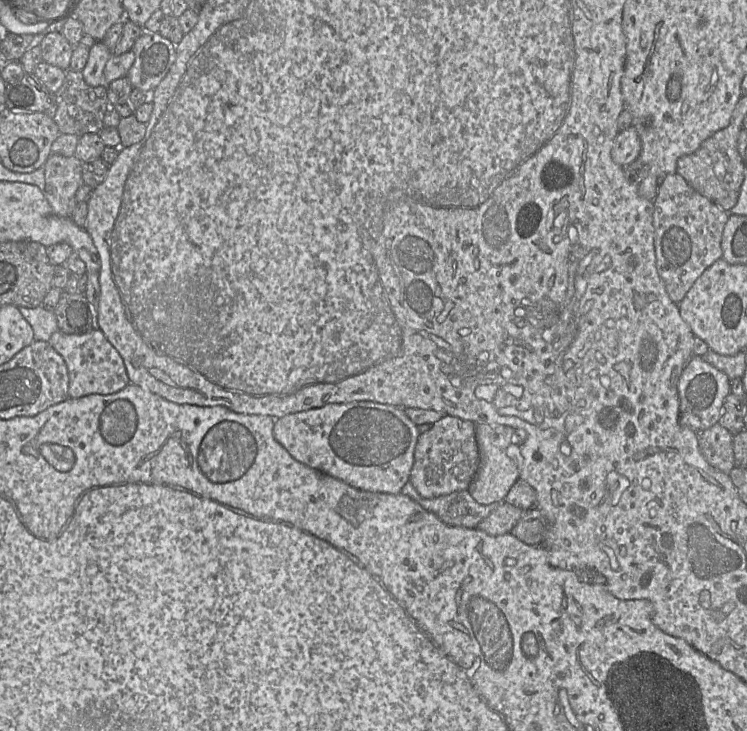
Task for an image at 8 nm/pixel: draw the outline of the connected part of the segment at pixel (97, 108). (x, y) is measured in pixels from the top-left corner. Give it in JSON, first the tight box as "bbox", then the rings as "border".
{"bbox":[54,70,111,137],"border":[[[67,70],[64,82],[55,95],[54,122],[60,134],[81,137],[84,134],[98,134],[104,128],[104,116],[111,107],[107,97],[107,88],[103,85],[90,86],[83,77],[82,71]]]}

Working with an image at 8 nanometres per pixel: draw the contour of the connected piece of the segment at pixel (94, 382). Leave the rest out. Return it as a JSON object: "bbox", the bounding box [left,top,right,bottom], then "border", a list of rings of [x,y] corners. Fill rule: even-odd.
{"bbox":[49,328,129,398],"border":[[[94,328],[84,334],[55,332],[49,339],[50,345],[63,357],[69,373],[69,397],[79,398],[89,394],[111,394],[129,384],[123,358],[104,333]]]}

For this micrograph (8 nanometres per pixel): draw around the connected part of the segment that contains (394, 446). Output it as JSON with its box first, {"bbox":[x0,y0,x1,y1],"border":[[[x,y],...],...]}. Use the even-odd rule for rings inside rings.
{"bbox":[275,401,422,494],"border":[[[372,401],[330,403],[319,408],[285,415],[275,420],[275,439],[297,461],[335,477],[355,488],[397,494],[409,481],[415,448],[422,432],[402,407]]]}

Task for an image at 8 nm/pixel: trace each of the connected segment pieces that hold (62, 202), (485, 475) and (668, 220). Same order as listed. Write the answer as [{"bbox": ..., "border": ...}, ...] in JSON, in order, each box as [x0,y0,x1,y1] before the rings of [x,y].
[{"bbox":[43,154,83,218],"border":[[[51,154],[43,168],[44,195],[53,213],[59,217],[72,218],[77,204],[76,192],[83,184],[82,162],[75,155],[64,157]]]},{"bbox":[468,425,526,505],"border":[[[475,425],[476,441],[480,452],[480,466],[471,482],[468,492],[476,502],[489,505],[494,502],[504,502],[512,486],[520,479],[520,470],[507,455],[506,450],[512,444],[521,445],[526,439],[526,432],[504,425]]]},{"bbox":[653,172,730,304],"border":[[[677,172],[665,176],[653,203],[657,271],[670,299],[679,304],[697,278],[722,258],[722,233],[730,214],[693,189]]]}]

